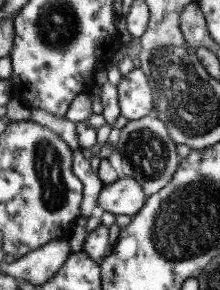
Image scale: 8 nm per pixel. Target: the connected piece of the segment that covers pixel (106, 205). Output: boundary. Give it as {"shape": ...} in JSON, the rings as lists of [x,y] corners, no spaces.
{"shape":[[[124,177],[122,180],[114,182],[114,184],[106,185],[104,190],[102,190],[102,194],[98,197],[99,212],[104,210],[114,215],[127,214],[135,216],[142,210],[147,198],[144,189],[142,189],[138,181],[134,181],[134,179],[130,179],[130,177]]]}

